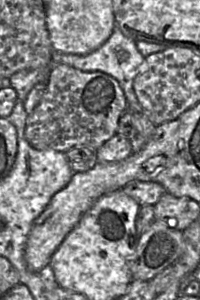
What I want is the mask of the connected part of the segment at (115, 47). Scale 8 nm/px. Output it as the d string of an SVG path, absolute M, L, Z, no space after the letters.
M115 24L108 40L97 50L89 54L65 54L54 50L52 53L52 67L56 64L66 64L83 72L99 71L114 77L123 90L128 104L139 103L134 92L133 82L137 74L141 71L144 61L145 57L138 51L135 41L125 36L117 24Z

